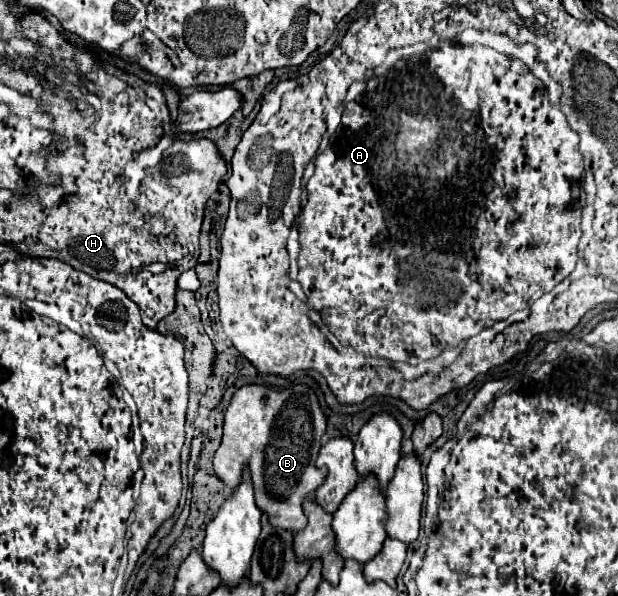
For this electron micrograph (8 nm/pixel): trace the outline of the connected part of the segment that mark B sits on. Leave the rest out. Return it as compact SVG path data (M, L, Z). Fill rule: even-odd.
M244 385L234 393L226 411L224 437L214 455L214 473L228 489L236 489L244 467L248 467L256 505L268 515L272 527L298 533L306 523L302 499L312 495L316 487L324 483L324 475L314 467L324 431L326 417L318 405L316 393L306 385L296 385L290 391Z

